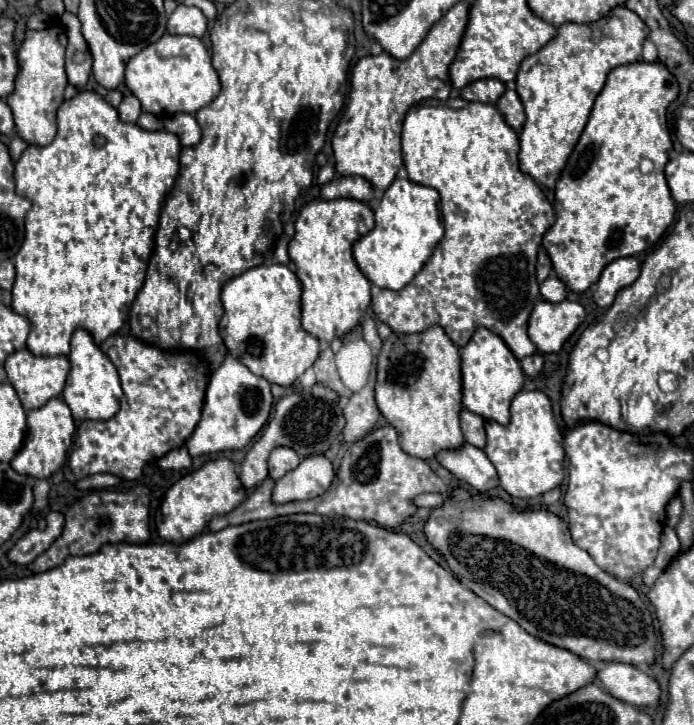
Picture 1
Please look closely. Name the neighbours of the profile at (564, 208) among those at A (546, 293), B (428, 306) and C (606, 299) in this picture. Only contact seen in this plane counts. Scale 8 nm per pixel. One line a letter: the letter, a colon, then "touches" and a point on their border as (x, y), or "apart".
A: touches (560, 280)
B: touches (550, 226)
C: touches (610, 262)

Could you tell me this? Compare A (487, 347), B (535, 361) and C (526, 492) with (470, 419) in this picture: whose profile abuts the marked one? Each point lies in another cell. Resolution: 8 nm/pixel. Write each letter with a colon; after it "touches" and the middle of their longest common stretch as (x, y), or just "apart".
A: touches (475, 414)
B: apart
C: touches (485, 435)

